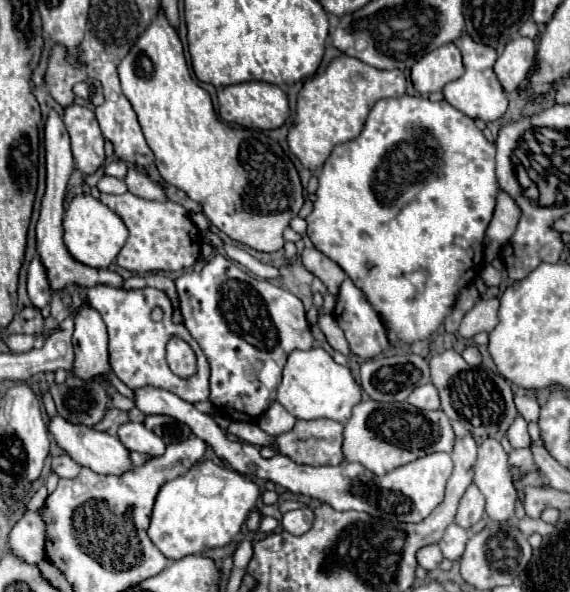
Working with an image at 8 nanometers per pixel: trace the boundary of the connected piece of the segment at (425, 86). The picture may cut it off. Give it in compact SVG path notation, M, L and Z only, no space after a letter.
M446 44L422 56L412 66L412 84L422 96L428 96L432 92L440 92L448 82L460 78L462 74L464 64L458 46Z

